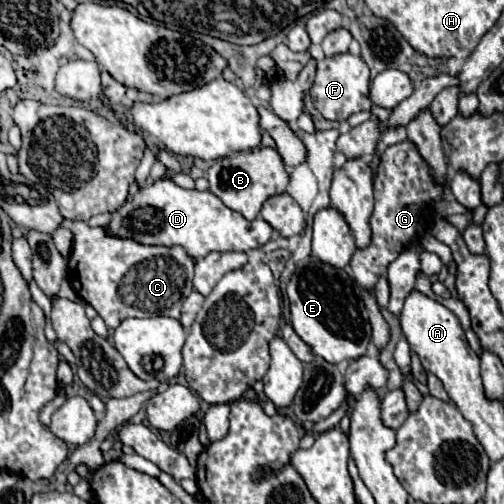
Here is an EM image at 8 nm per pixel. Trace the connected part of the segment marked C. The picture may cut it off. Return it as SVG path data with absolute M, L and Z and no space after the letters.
M72 222L70 228L74 232L68 260L70 282L108 328L118 328L122 320L132 316L180 318L182 302L192 292L194 278L194 262L182 246L144 246L130 238L116 238L106 228L92 228L86 222Z

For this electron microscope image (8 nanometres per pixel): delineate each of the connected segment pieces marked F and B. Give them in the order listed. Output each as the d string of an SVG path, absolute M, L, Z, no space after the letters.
M350 52L336 54L332 58L324 58L318 62L318 70L316 70L314 86L310 88L310 96L312 96L316 110L324 118L342 122L342 120L348 120L354 112L370 110L372 102L368 98L368 84L370 84L370 70L360 56L352 56Z
M254 148L230 154L226 158L216 160L214 166L208 170L210 192L216 194L228 208L240 212L246 220L254 220L260 214L262 204L270 196L286 192L288 180L290 178L284 170L284 162L280 154L272 148Z

